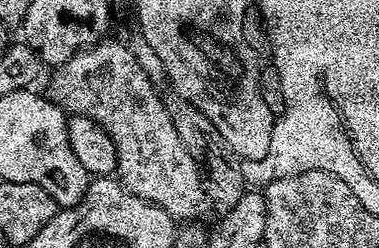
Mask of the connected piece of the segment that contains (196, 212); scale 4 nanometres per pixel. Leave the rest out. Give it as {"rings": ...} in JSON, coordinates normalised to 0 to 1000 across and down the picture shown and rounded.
{"rings":[[[280,153],[240,194],[214,198],[137,290],[124,359],[129,399],[174,456],[261,492],[293,540],[309,625],[303,710],[325,754],[420,831],[462,895],[520,895],[541,851],[554,851],[530,685],[478,581],[430,387],[369,274],[338,173]]]}

